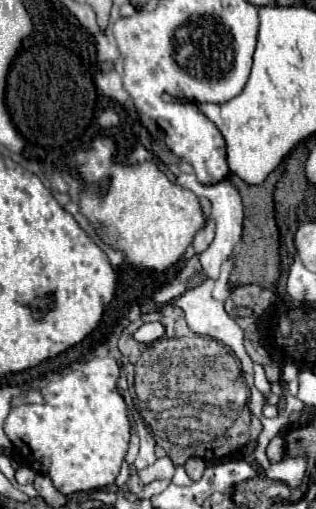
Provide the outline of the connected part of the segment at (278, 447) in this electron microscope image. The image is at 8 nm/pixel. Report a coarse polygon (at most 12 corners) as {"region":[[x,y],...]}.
{"region":[[282,436],[274,437],[266,449],[270,462],[285,455]]}

